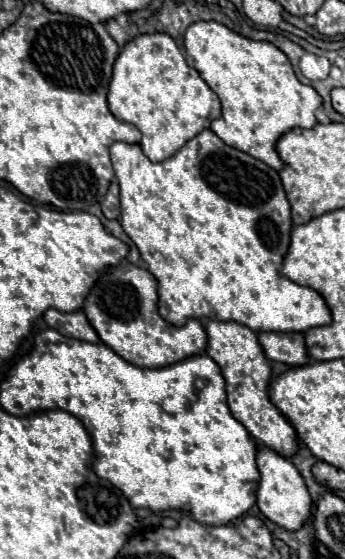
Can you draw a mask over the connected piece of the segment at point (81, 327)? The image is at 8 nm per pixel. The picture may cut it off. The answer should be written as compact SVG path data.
M48 309L44 319L52 329L56 329L58 333L64 333L66 337L80 337L80 341L100 343L100 337L96 335L94 327L90 325L90 321L86 319L86 315L82 311L62 313L56 309Z

